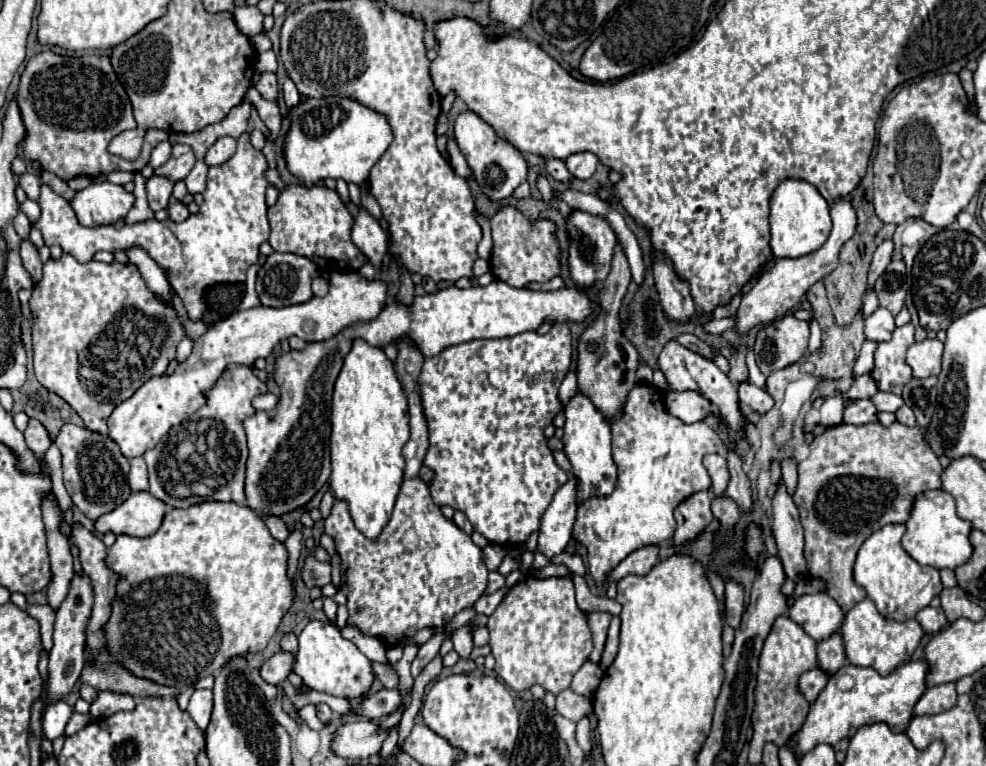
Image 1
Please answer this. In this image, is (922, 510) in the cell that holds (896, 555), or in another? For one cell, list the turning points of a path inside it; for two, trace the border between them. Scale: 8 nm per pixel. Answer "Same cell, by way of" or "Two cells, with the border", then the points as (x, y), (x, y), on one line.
Two cells, with the border (905, 524), (906, 531), (901, 541), (903, 549), (919, 565), (931, 566), (939, 570)

